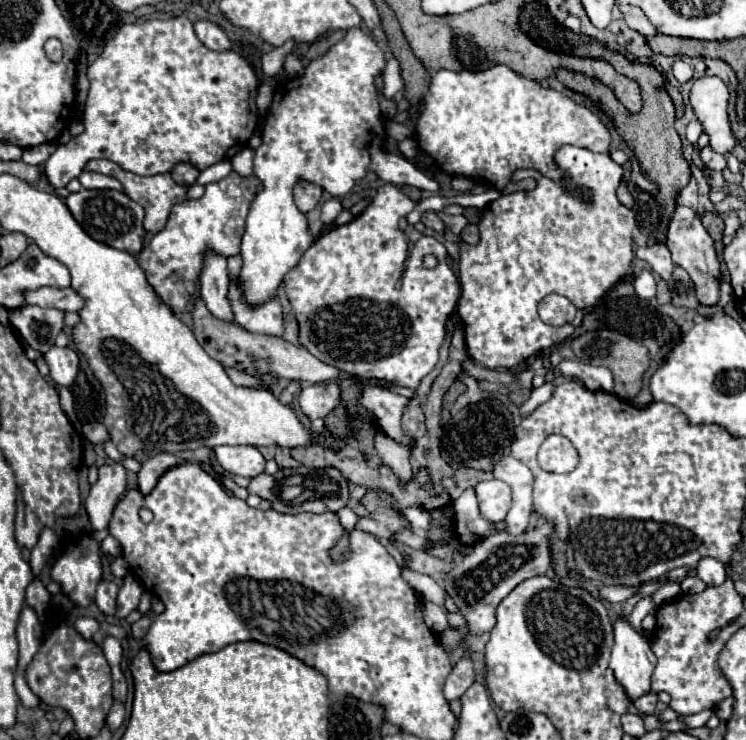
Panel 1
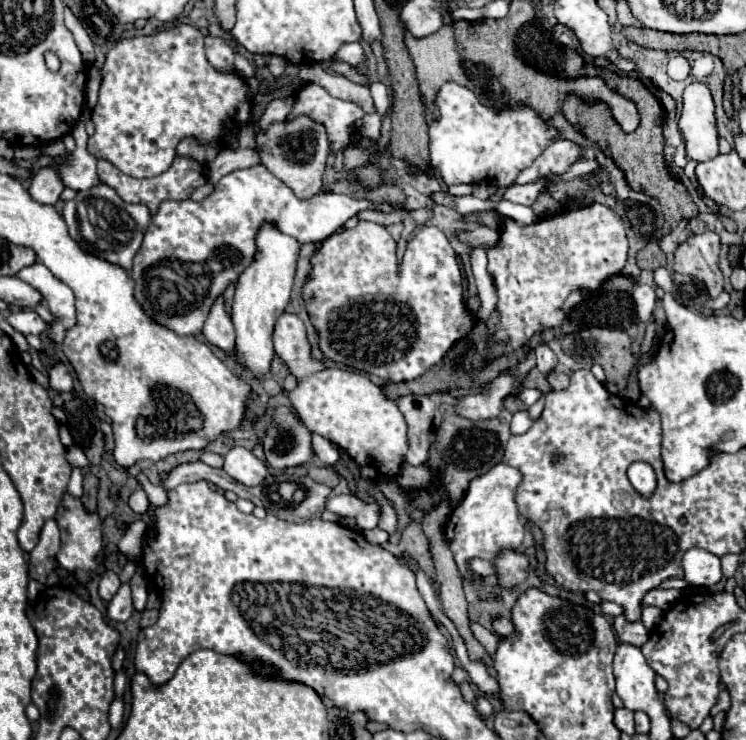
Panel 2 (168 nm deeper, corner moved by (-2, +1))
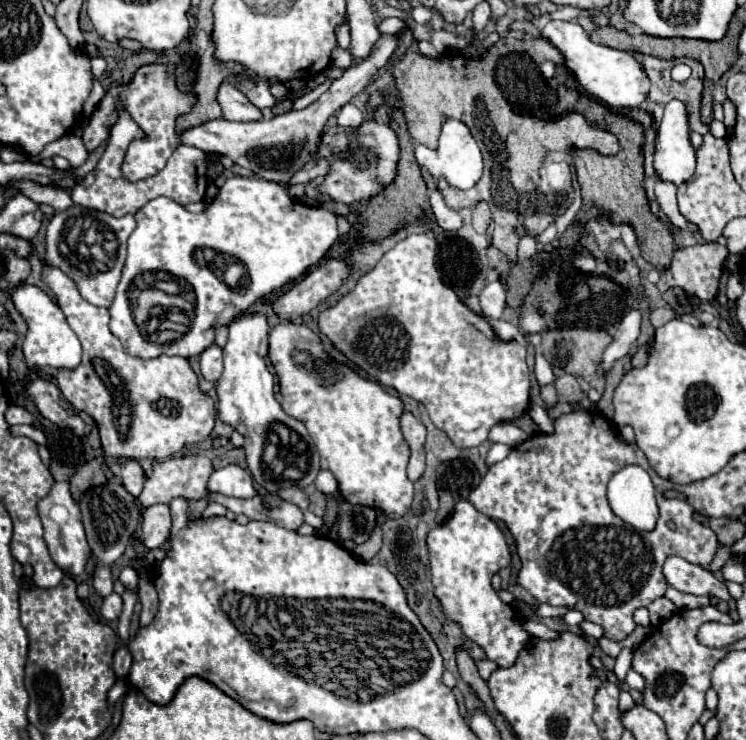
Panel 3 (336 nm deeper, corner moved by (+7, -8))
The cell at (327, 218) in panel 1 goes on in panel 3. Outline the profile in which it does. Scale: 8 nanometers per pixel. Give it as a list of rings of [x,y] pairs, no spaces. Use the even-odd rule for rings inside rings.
[[[231,177],[223,183],[213,203],[201,213],[189,213],[171,199],[157,197],[135,213],[137,227],[129,237],[127,261],[115,299],[109,307],[109,329],[121,339],[125,351],[151,359],[157,355],[197,357],[215,339],[215,327],[229,325],[237,311],[249,309],[259,297],[281,289],[291,279],[301,277],[315,265],[337,241],[337,215],[323,207],[307,207],[293,201],[277,183],[259,177]],[[231,261],[239,261],[247,269],[247,283],[231,289],[223,281],[223,273]],[[145,271],[169,271],[183,277],[193,291],[193,307],[183,307],[183,321],[177,335],[143,337],[129,305],[129,285],[135,275]]]

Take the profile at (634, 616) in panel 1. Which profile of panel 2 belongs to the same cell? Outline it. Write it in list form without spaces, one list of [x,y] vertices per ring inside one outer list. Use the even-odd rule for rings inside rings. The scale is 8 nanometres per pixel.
[[[616,616],[612,626],[614,626],[620,642],[640,648],[648,640],[648,630],[644,628],[642,622],[628,622],[624,616]]]

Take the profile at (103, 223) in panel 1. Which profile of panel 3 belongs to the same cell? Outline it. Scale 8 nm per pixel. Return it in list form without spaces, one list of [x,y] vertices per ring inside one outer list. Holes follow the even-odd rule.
[[[73,205],[67,211],[55,213],[53,219],[47,225],[45,261],[61,267],[79,285],[81,295],[89,303],[102,307],[104,305],[105,308],[108,308],[113,303],[115,289],[117,289],[119,279],[121,279],[121,269],[123,269],[123,263],[125,263],[125,255],[127,255],[127,239],[133,233],[133,227],[135,227],[133,215],[125,215],[125,217],[117,219],[117,217],[111,217],[109,213],[103,213],[103,211]],[[69,217],[75,217],[77,223],[71,229],[71,233],[67,235],[67,245],[71,249],[71,255],[65,257],[57,249],[57,245],[59,245],[59,239],[63,235],[63,225]]]

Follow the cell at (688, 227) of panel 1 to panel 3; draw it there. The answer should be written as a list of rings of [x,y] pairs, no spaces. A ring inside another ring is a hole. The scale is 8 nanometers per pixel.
[[[697,243],[693,247],[683,247],[677,249],[671,261],[671,267],[661,275],[657,289],[663,293],[671,287],[681,287],[691,295],[697,295],[701,301],[711,301],[717,297],[717,289],[719,289],[719,277],[723,273],[723,265],[727,259],[729,251],[727,247],[719,245],[719,243]]]

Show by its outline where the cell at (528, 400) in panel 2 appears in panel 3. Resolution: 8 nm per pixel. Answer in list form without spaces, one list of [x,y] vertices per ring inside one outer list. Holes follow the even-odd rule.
[[[531,404],[527,410],[529,416],[538,425],[544,433],[553,433],[554,427],[550,417],[545,409],[537,404]]]

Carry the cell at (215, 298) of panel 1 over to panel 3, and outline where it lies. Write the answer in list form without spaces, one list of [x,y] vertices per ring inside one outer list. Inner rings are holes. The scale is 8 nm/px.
[[[209,345],[201,355],[199,355],[199,365],[201,365],[201,375],[209,381],[217,381],[221,377],[221,367],[223,367],[223,357],[221,357],[221,347],[219,345]]]

